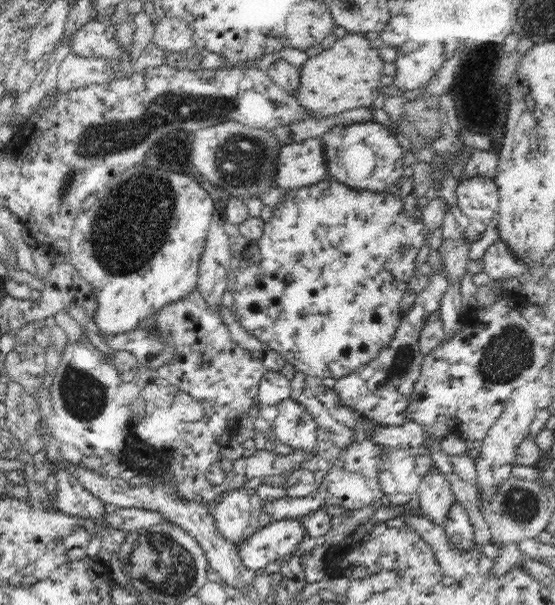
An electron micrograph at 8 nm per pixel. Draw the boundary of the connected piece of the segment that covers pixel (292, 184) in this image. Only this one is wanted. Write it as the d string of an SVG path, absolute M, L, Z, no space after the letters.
M322 138L282 146L274 172L275 193L310 186L326 178L322 147Z

